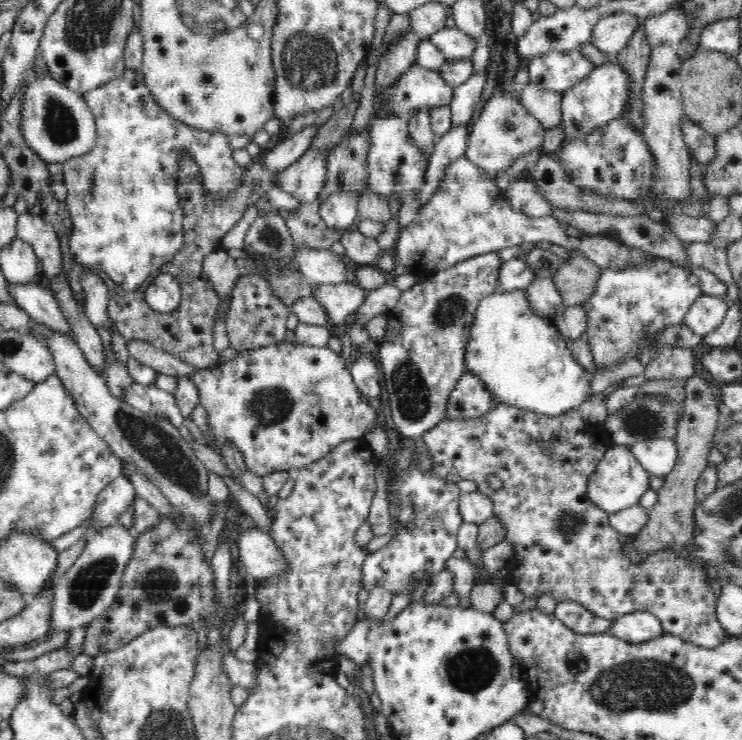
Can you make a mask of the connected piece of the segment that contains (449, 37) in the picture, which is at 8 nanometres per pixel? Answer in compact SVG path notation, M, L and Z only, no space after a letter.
M446 28L429 38L448 60L466 60L472 57L476 50L477 40L458 28Z

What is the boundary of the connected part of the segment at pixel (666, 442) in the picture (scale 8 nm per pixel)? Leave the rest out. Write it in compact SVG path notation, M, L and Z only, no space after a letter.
M650 438L636 442L632 448L632 455L636 456L636 460L642 464L642 467L652 475L665 476L674 469L677 462L677 445L675 440L670 438Z

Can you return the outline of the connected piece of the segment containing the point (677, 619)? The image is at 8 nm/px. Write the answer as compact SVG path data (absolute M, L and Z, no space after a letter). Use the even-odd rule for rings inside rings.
M495 405L490 412L484 414L484 418L480 419L448 419L442 420L435 429L424 434L425 450L430 454L432 459L432 473L446 483L458 483L459 481L473 481L478 485L478 491L485 496L488 496L493 501L492 511L494 516L500 518L504 523L506 534L504 541L514 545L515 554L511 562L514 565L514 570L507 576L511 582L522 590L524 596L530 602L546 592L551 592L556 602L564 602L565 600L573 600L580 603L590 612L606 618L606 620L616 620L616 618L624 617L626 614L638 613L640 610L653 614L658 618L664 630L673 636L679 637L681 640L691 642L694 646L701 646L704 649L717 648L726 640L726 631L722 628L721 623L717 619L716 604L718 597L710 588L710 581L706 579L705 570L694 569L692 564L689 564L684 558L677 556L675 553L668 554L668 558L656 558L656 566L648 566L648 570L632 570L632 574L628 574L628 570L624 570L624 566L620 566L620 558L616 558L616 546L620 546L620 533L616 531L610 523L608 523L608 514L603 510L593 506L588 499L588 480L590 475L596 471L597 465L607 452L606 446L600 442L598 444L598 430L595 424L586 424L580 416L578 408L568 410L565 414L560 414L560 417L548 417L544 414L532 413L517 408L517 406ZM488 476L498 476L502 481L502 488L493 490L487 484Z

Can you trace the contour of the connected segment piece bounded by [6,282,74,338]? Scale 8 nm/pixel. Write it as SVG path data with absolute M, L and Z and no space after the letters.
M44 282L32 284L10 284L6 289L14 297L14 302L38 324L45 324L56 332L63 332L69 338L74 338L68 319L64 317L58 301Z

